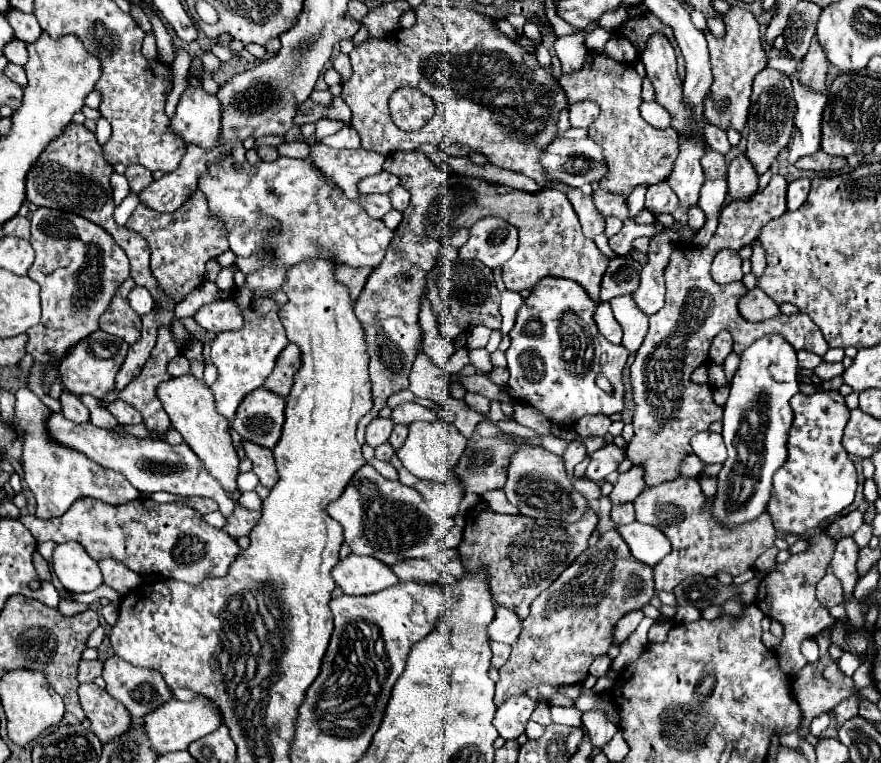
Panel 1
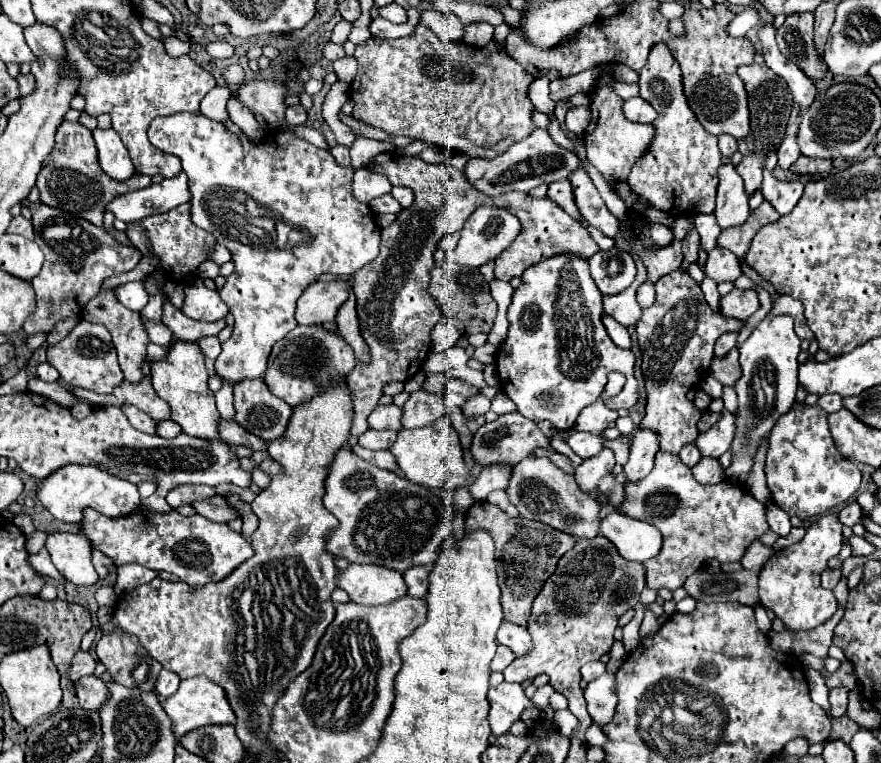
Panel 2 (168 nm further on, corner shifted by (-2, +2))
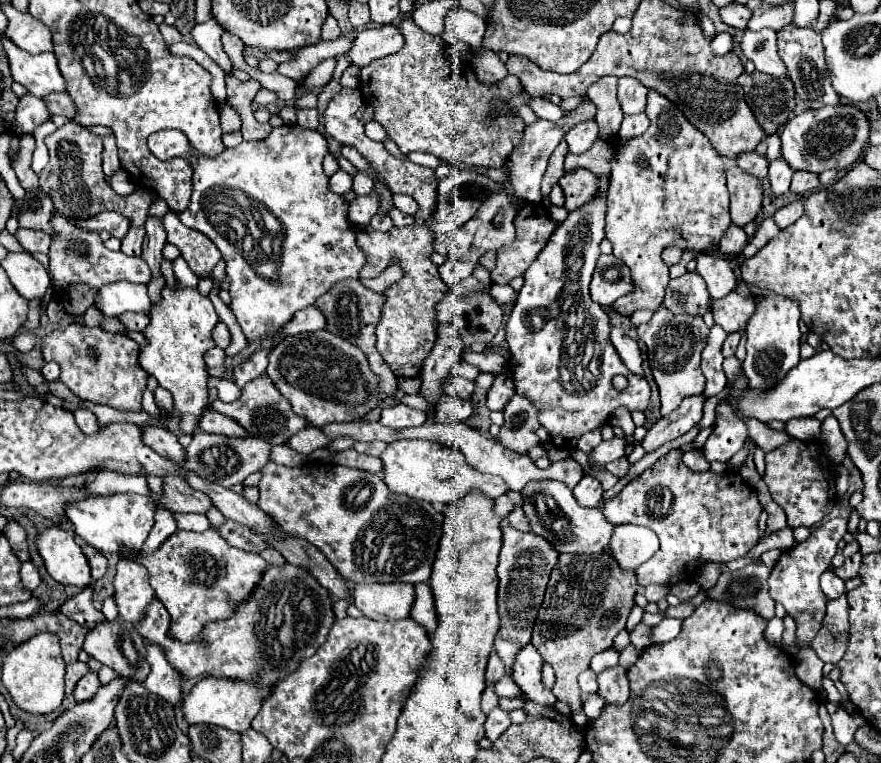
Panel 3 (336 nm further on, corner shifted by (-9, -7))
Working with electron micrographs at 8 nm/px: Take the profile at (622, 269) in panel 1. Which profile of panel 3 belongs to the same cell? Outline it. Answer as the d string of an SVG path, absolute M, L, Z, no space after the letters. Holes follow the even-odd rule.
M600 255L590 281L590 297L602 307L612 305L618 297L630 293L630 269L612 255Z

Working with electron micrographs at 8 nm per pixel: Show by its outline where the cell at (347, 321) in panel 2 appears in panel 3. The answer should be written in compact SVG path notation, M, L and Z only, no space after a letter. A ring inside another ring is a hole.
M344 279L344 281L338 281L336 285L332 285L322 297L318 297L314 301L314 305L324 313L326 317L326 331L334 333L334 335L340 335L342 339L350 341L352 345L360 347L368 361L370 361L370 369L380 377L380 389L382 389L382 397L390 397L394 395L394 389L398 387L398 379L396 375L390 371L390 367L382 361L380 353L376 351L376 325L380 321L380 313L382 313L382 305L384 305L386 297L384 293L376 293L372 289L366 289L358 279Z

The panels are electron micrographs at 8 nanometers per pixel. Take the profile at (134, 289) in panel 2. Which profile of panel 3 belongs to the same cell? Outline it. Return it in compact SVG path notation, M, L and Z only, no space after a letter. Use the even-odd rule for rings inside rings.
M116 281L96 291L94 305L106 315L120 315L126 311L146 313L152 301L148 297L146 285L130 283L130 281Z

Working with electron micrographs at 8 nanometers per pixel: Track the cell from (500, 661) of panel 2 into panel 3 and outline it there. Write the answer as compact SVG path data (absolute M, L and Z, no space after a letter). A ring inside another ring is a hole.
M492 651L488 657L488 665L486 665L486 685L494 685L504 677L504 665L502 661L498 661L498 655Z

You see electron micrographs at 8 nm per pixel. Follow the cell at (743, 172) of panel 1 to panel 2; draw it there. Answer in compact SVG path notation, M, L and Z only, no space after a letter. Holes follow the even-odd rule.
M727 162L719 168L719 190L717 190L717 224L721 228L743 224L751 212L749 194L745 190L743 178L735 170L735 164Z

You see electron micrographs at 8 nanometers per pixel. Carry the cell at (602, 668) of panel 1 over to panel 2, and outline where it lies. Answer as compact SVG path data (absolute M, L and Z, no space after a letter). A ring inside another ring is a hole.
M597 660L597 662L587 662L587 664L581 668L581 676L583 676L583 680L587 680L587 682L599 678L603 672L605 672L605 664L603 664L601 660Z

